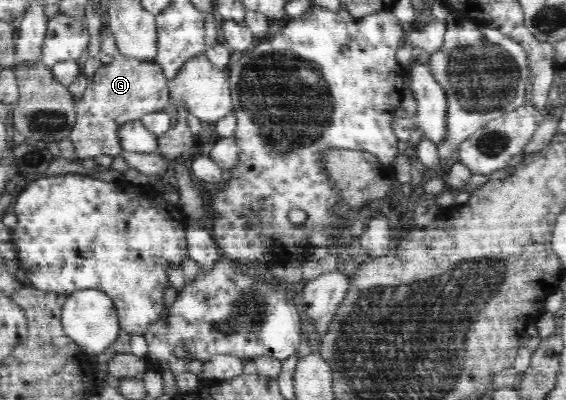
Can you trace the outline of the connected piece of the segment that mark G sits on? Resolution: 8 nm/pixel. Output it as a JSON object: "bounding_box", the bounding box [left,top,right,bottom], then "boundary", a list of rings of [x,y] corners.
{"bounding_box":[68,53,170,164],"boundary":[[[118,53],[110,64],[103,63],[76,103],[77,117],[68,139],[74,145],[78,160],[87,164],[100,154],[120,155],[123,149],[118,144],[118,128],[164,110],[170,104],[169,84],[170,80],[156,62],[137,60]]]}

